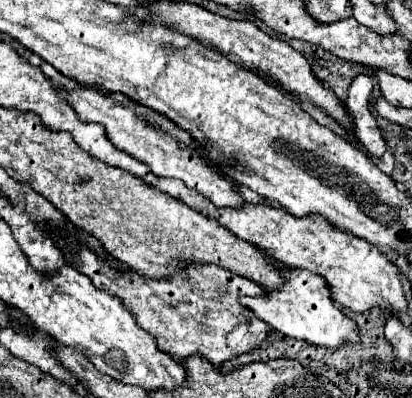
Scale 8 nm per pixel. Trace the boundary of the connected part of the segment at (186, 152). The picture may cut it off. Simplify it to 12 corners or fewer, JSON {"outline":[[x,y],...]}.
{"outline":[[67,92],[83,122],[215,206],[241,206],[233,180],[163,114],[125,94]]}

